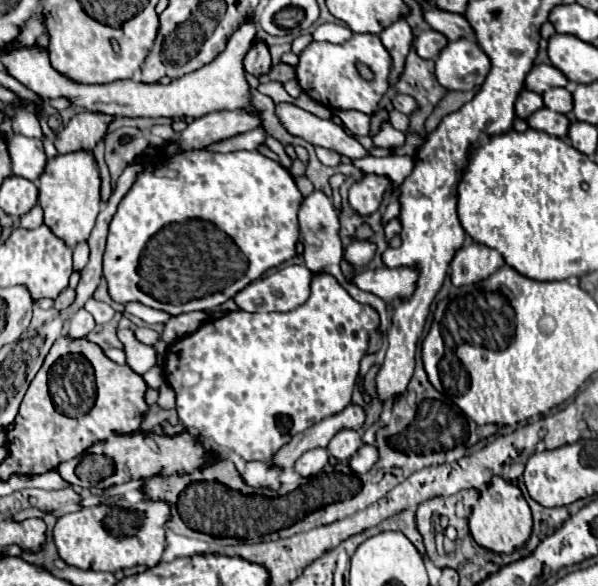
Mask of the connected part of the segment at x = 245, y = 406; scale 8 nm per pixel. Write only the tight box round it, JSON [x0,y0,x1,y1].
[163,274,379,460]

